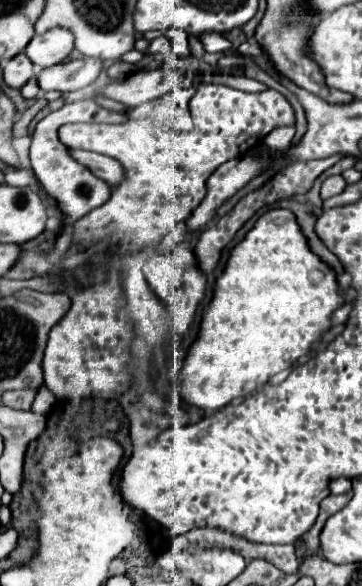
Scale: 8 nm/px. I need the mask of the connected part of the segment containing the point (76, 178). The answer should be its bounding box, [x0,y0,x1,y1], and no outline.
[30,98,128,220]

